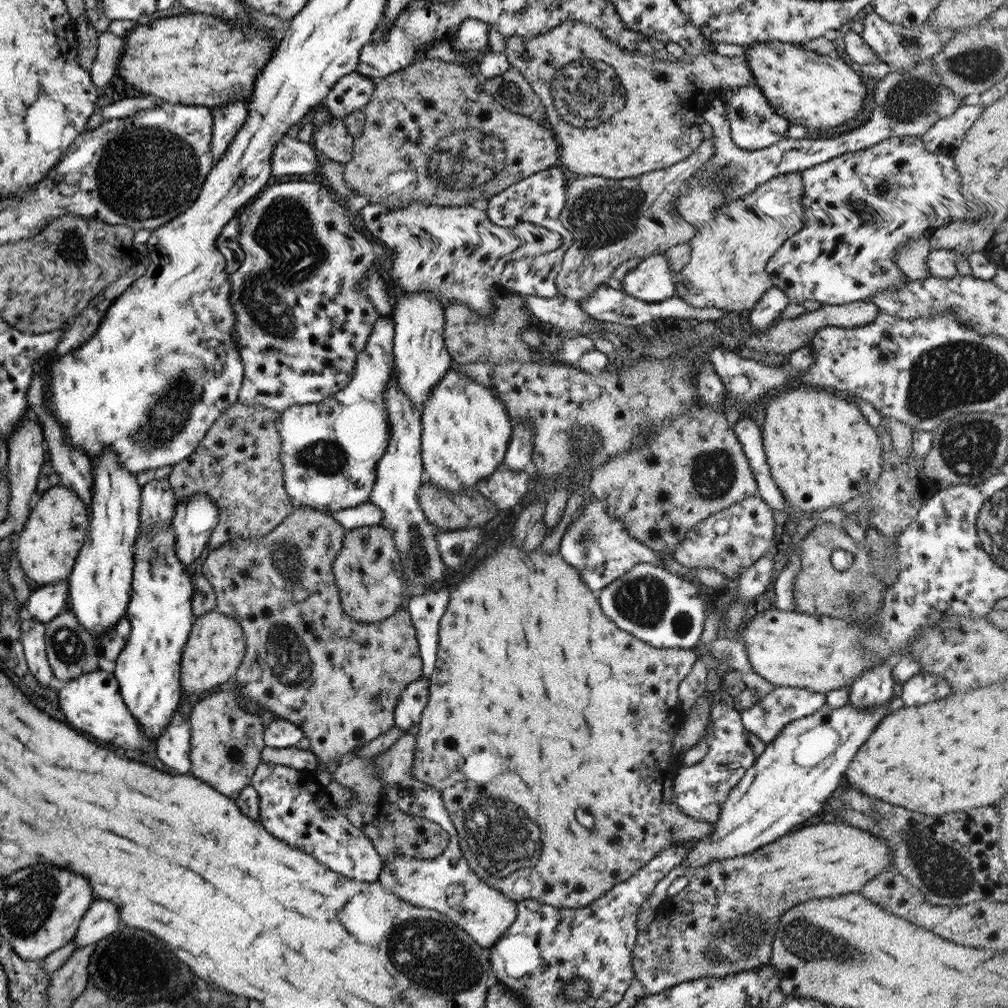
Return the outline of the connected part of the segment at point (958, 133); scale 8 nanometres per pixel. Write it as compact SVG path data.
M961 104L951 114L938 118L920 136L923 148L927 152L951 155L963 140L969 126L979 118L981 110L983 105L980 104Z

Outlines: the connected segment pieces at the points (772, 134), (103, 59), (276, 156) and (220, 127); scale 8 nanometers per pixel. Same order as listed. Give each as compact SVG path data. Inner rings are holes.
M739 87L731 90L731 96L722 99L722 104L727 112L727 120L730 128L730 140L740 149L757 150L785 138L788 122L778 114L774 114L774 108L756 87Z
M109 30L98 33L96 55L88 73L97 90L100 91L114 75L117 55L121 53L121 48L123 48L121 37L111 35Z
M285 134L271 149L270 174L273 178L285 174L309 174L317 172L318 168L317 152L311 142L304 143Z
M231 100L212 108L211 160L213 164L223 156L229 142L243 126L247 116L245 104L243 100Z

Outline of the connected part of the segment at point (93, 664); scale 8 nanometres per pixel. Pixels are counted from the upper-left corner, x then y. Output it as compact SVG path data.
M65 611L63 614L58 614L45 624L45 654L47 662L51 667L54 681L58 684L67 683L67 681L79 677L91 671L95 671L98 667L98 648L95 640L89 636L89 632L77 622L75 614L71 611Z

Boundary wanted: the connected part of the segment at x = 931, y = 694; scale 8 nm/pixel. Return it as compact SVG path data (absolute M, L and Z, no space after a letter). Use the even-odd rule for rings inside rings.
M919 673L902 683L901 700L905 707L919 706L944 698L950 693L947 679L931 673Z

